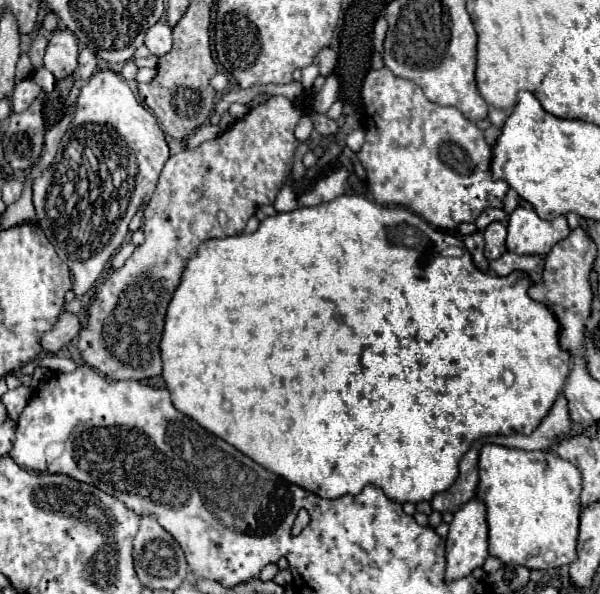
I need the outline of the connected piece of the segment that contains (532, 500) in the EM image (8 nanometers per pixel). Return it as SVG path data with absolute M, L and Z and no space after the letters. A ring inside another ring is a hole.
M488 443L480 451L478 497L488 509L490 555L528 569L556 569L576 561L582 475L552 451L522 451Z

